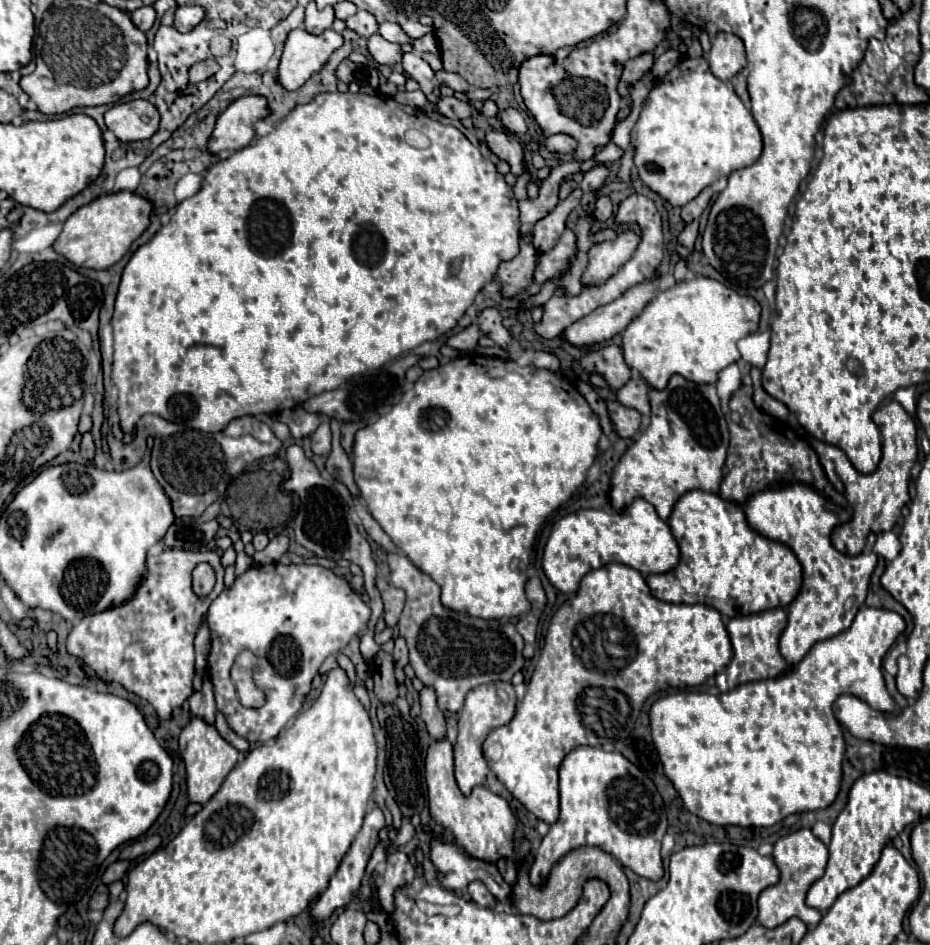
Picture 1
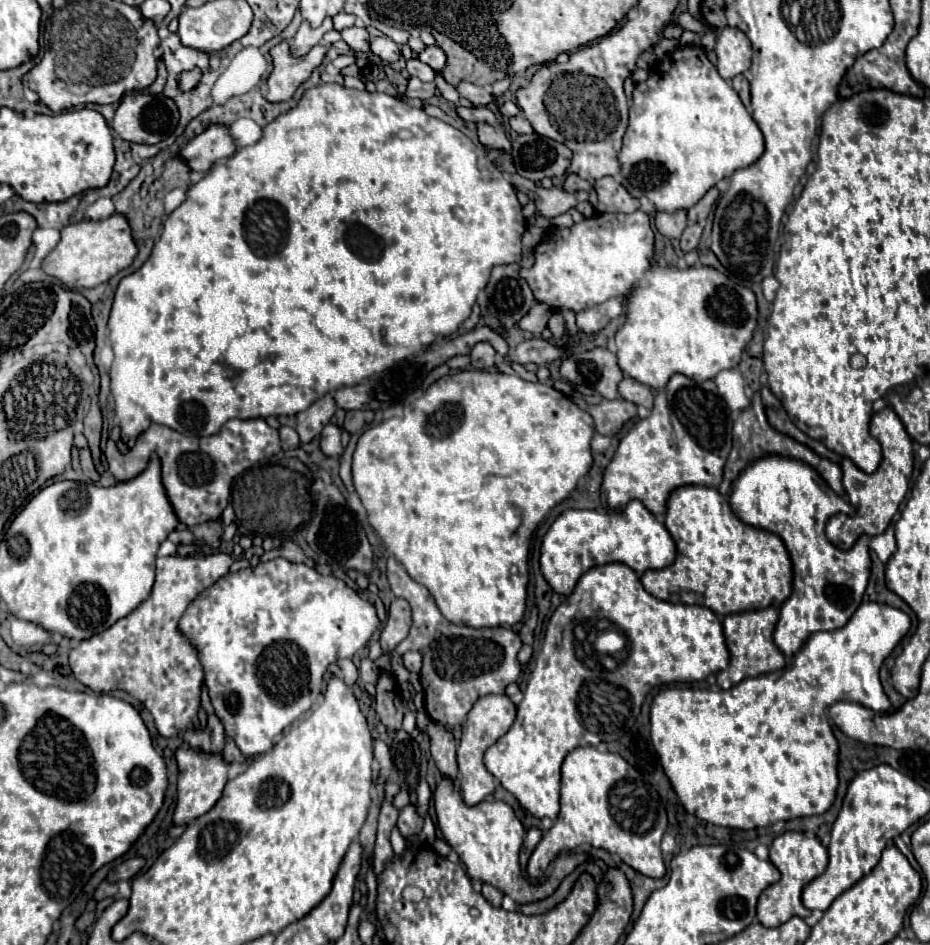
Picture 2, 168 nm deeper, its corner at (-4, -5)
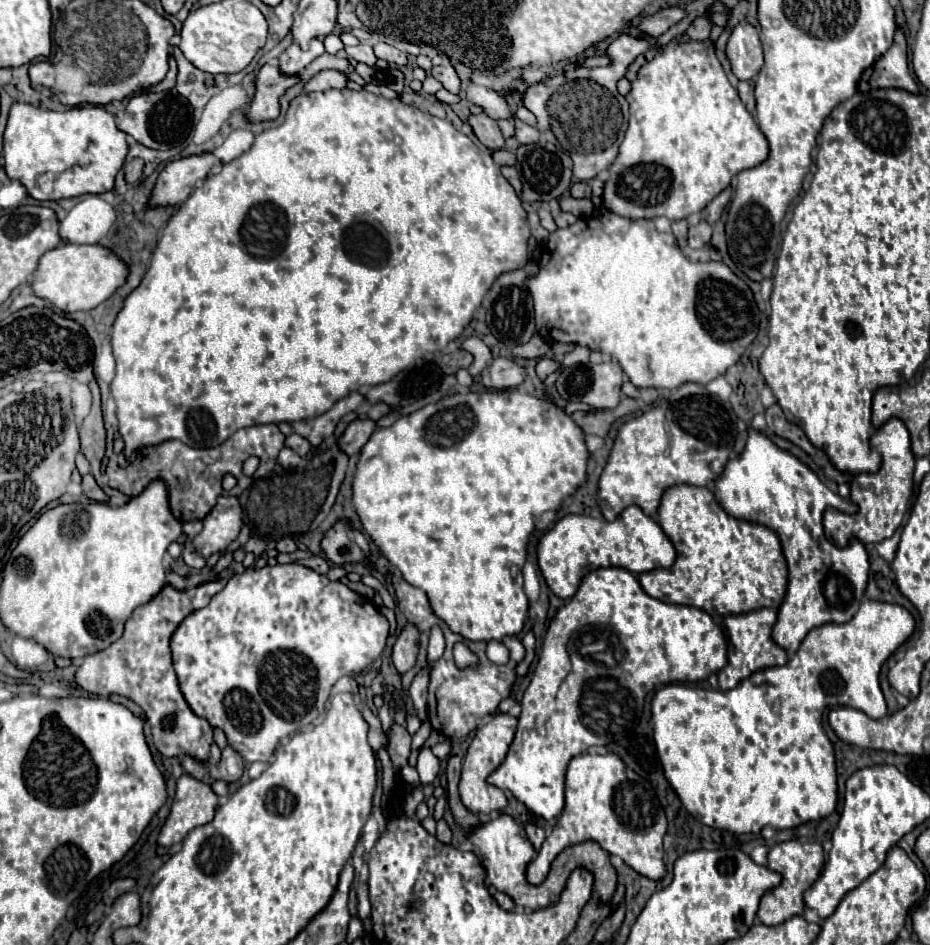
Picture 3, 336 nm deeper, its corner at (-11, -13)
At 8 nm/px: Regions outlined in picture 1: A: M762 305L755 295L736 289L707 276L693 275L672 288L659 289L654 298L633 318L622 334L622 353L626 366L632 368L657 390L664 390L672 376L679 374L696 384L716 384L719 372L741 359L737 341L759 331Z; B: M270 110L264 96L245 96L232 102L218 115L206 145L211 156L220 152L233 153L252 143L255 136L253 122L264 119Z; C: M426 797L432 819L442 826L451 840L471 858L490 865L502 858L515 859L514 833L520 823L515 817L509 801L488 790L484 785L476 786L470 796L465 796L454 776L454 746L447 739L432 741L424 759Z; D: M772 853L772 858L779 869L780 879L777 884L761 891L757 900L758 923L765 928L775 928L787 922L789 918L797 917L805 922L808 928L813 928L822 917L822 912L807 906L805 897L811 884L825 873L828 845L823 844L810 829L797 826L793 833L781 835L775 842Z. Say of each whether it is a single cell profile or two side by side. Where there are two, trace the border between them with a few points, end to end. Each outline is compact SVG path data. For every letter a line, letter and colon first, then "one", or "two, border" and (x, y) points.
A: one
B: one
C: one
D: one

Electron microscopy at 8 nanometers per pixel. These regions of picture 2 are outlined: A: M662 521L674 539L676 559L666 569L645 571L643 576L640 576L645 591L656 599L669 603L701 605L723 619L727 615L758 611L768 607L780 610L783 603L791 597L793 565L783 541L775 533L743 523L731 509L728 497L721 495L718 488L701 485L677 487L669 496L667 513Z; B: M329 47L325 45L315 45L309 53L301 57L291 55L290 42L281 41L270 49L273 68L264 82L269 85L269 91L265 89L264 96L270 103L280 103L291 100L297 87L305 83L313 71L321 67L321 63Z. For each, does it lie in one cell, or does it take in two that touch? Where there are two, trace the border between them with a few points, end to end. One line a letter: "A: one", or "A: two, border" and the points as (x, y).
A: one
B: one

